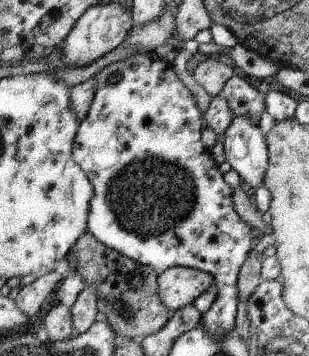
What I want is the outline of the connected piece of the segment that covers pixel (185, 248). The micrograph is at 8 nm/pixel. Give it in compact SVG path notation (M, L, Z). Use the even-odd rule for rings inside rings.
M135 54L115 62L107 60L94 75L92 104L78 125L73 150L74 159L94 186L87 231L103 245L152 267L157 274L179 266L214 275L218 296L200 323L212 338L233 332L238 273L251 251L251 229L235 213L231 187L223 181L215 159L207 149L201 149L201 113L194 96L169 67L169 62L147 54ZM117 71L121 80L109 83L109 77Z

